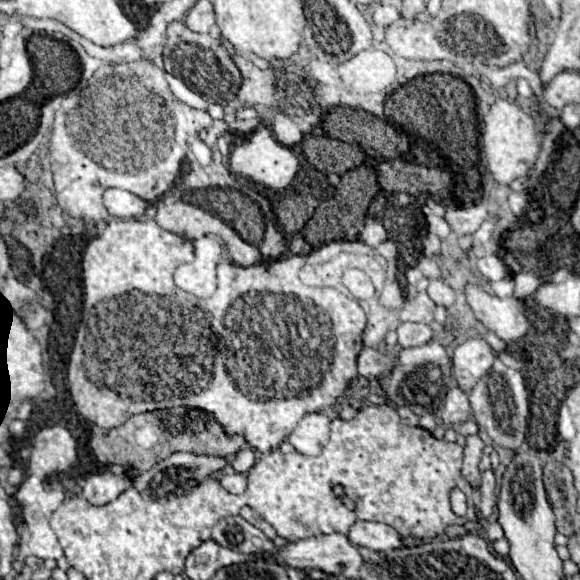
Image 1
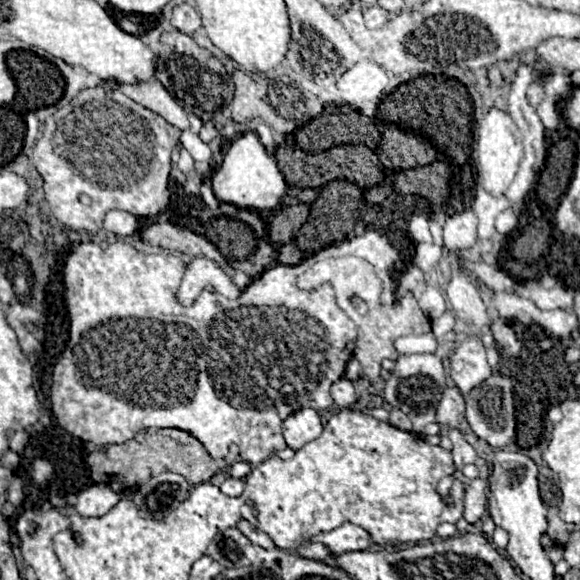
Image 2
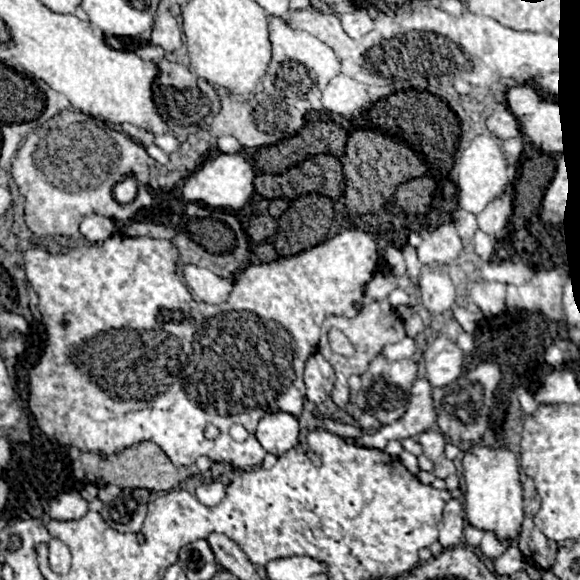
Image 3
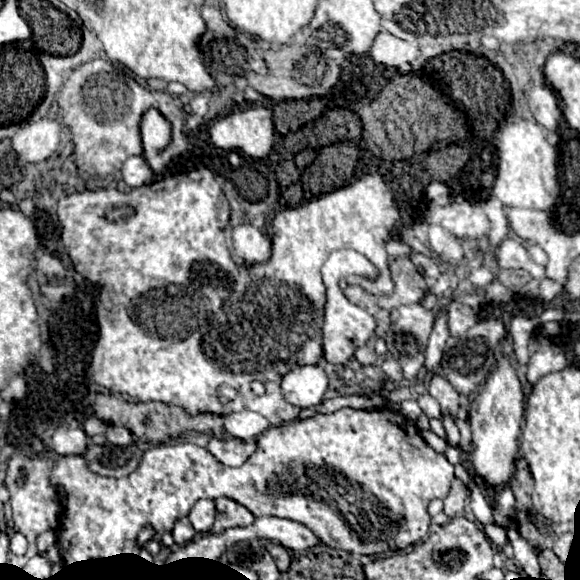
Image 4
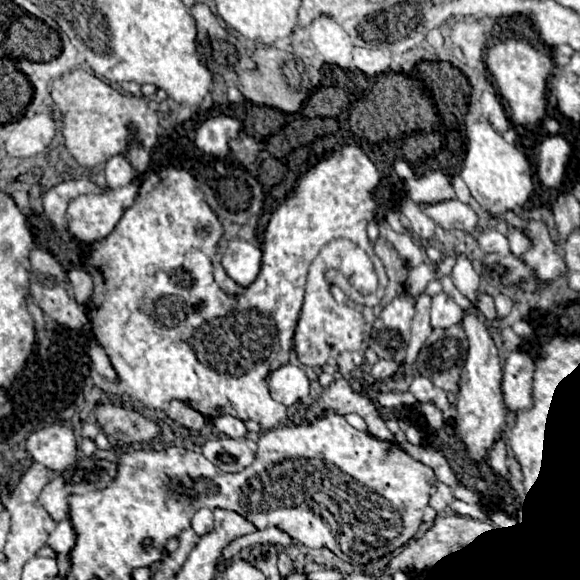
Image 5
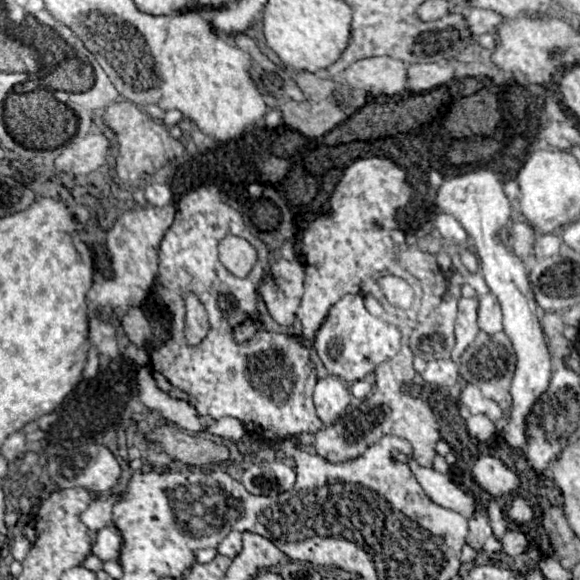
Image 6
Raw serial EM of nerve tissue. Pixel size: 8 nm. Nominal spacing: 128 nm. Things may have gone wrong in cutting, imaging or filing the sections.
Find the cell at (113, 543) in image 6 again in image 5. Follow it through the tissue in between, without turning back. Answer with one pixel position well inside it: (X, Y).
(63, 539)

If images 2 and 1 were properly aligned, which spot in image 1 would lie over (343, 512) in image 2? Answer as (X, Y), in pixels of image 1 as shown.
(356, 511)

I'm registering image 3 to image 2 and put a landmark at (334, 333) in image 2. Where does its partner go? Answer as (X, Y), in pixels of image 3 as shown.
(302, 342)

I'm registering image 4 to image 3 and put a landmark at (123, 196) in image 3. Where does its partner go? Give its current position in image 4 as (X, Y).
(156, 141)

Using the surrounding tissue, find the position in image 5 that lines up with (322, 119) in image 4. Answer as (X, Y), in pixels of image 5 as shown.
(303, 121)

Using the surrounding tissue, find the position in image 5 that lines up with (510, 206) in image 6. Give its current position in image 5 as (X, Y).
(464, 197)

